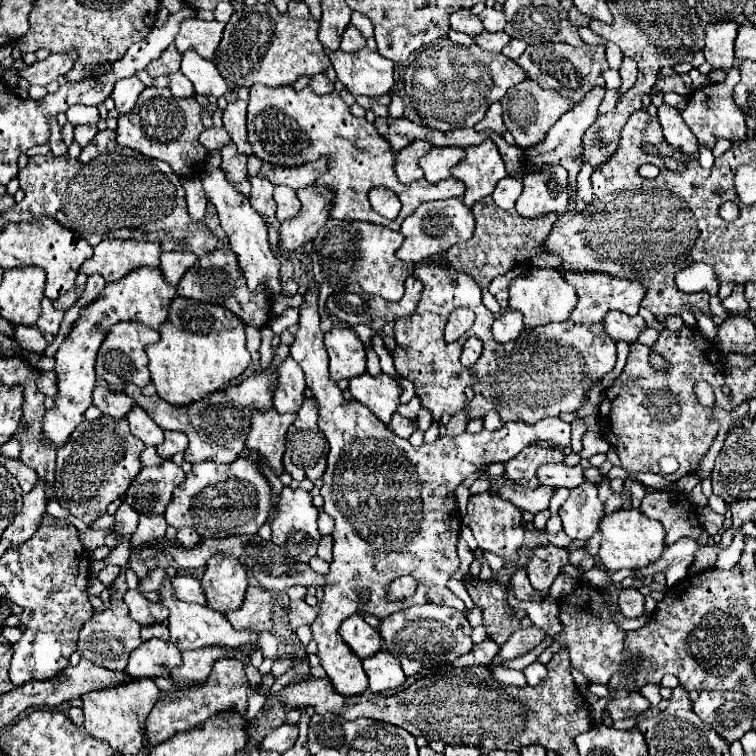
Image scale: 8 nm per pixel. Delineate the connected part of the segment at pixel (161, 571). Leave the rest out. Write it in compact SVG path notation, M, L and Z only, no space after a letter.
M153 567L151 573L141 581L141 591L157 591L157 587L165 581L167 569L165 567Z

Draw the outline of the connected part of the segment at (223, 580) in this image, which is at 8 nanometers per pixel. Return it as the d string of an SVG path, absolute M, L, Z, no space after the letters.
M215 555L207 561L201 585L207 597L207 607L229 613L239 609L243 603L247 589L247 571L237 559Z

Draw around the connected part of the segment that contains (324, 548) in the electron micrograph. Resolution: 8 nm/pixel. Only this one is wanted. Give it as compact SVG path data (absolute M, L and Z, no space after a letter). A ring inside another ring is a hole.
M323 535L321 543L319 543L319 549L317 549L317 555L323 557L325 561L331 561L331 549L333 549L333 537L331 535Z

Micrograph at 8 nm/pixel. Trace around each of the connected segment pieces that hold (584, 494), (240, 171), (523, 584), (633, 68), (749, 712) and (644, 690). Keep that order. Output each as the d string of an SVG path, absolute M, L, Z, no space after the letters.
M583 481L571 489L567 501L559 509L559 517L563 521L563 531L571 539L589 539L597 529L599 521L605 515L605 503L597 495L599 485L591 481Z
M233 142L221 149L221 169L223 169L227 181L231 181L231 185L239 193L249 195L251 185L245 179L247 177L247 157L243 153L237 153L237 147Z
M523 565L515 567L515 571L513 571L511 579L509 579L509 587L513 589L513 595L519 601L541 601L539 595L535 593L535 589L531 587L529 577L527 577L527 569Z
M623 57L623 63L619 67L619 75L623 79L619 91L625 93L627 89L631 89L635 85L635 79L637 79L637 65L635 65L635 61L631 61L629 57Z
M701 691L699 699L693 703L693 711L727 743L751 731L751 719L755 719L751 699L735 691Z
M645 685L645 687L641 687L641 689L639 689L639 693L641 693L643 697L647 697L651 705L657 705L657 703L661 701L661 695L659 695L659 685Z

